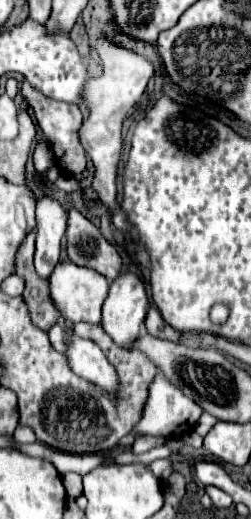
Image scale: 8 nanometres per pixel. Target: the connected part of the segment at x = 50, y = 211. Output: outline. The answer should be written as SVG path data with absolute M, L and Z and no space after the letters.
M50 196L36 202L36 272L48 278L60 258L60 242L66 232L66 212L62 204Z

